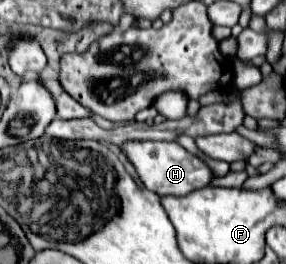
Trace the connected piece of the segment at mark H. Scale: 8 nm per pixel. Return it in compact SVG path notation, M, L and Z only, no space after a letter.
M125 141L121 145L125 157L133 163L139 179L143 181L145 189L157 195L187 195L195 189L203 189L211 181L211 169L195 155L185 151L179 143L167 141Z

